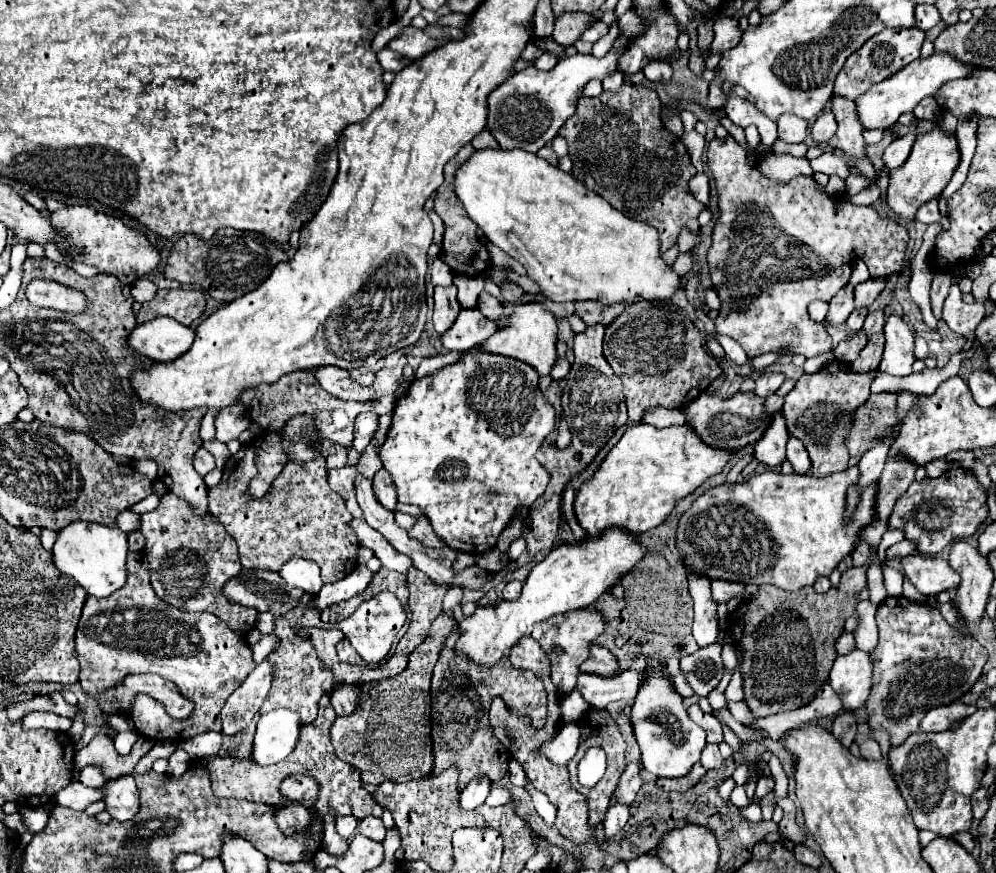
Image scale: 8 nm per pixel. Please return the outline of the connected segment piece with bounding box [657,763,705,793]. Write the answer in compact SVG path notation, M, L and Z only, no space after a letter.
M697 763L693 767L693 771L689 775L685 775L685 777L679 777L679 779L657 779L657 787L663 789L663 791L679 791L679 793L683 793L689 787L693 787L703 775L705 775L705 769Z

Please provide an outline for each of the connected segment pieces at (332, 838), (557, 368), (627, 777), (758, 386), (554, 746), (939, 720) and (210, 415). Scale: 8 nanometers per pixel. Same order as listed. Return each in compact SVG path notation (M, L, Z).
M329 811L329 815L325 815L325 819L323 819L323 847L321 849L327 851L329 855L341 857L347 851L349 843L341 835L337 835L335 818L335 813Z
M557 343L557 361L555 361L555 365L553 365L553 369L551 369L551 377L555 379L555 381L559 381L559 379L565 379L567 377L567 373L569 373L569 369L571 369L571 361L569 361L569 347L565 345L565 343Z
M635 753L627 761L627 767L625 767L625 771L619 777L619 783L617 783L617 789L613 791L611 801L619 801L621 805L631 805L633 803L639 787L643 785L639 769L641 769L641 761L639 761L639 757Z
M763 373L755 381L755 395L765 399L767 395L775 393L781 387L783 381L785 381L785 375L783 373Z
M565 723L557 729L557 733L551 741L541 745L541 749L537 753L555 763L567 765L573 759L577 745L579 745L579 727L573 723Z
M955 701L955 703L949 703L949 705L941 705L937 709L929 709L929 713L925 713L919 729L929 733L929 731L947 731L949 725L957 719L963 719L963 717L969 717L971 713L975 713L977 707L973 705L965 705L961 701Z
M211 409L205 413L203 417L203 423L201 423L201 439L203 441L213 441L215 439L215 425L213 425L213 419L215 419L215 413L219 409Z

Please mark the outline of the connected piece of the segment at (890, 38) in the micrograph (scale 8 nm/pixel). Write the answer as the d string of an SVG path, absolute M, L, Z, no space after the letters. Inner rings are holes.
M909 27L909 29L883 29L881 33L877 33L869 41L865 41L865 45L861 49L857 49L845 61L843 69L839 71L839 75L835 79L833 95L835 97L853 99L853 97L865 93L871 85L875 85L875 83L891 77L901 67L909 65L911 61L915 61L915 57L919 57L923 39L925 39L925 33L921 29L917 29L917 27Z

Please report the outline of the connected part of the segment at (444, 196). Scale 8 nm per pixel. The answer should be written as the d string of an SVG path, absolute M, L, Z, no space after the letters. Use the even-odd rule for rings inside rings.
M467 143L447 165L445 165L445 181L443 185L437 189L437 197L435 197L435 211L437 215L443 219L445 223L445 235L443 235L443 253L441 253L441 259L455 271L455 273L467 273L467 275L477 275L481 273L483 269L489 267L489 253L485 249L485 245L477 239L477 225L467 217L465 209L461 209L461 203L457 201L455 193L453 193L453 177L455 177L455 171L461 163L465 163L471 153L473 153L473 145Z

